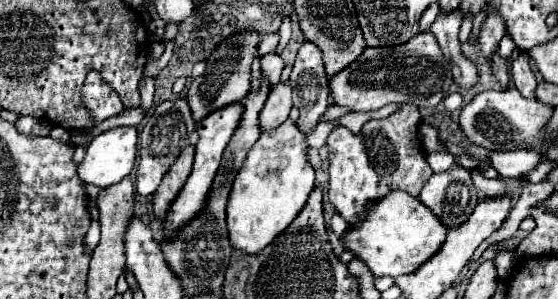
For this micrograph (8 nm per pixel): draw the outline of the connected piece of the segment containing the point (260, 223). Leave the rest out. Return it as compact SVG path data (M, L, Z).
M290 119L270 133L262 133L238 171L228 197L228 233L236 251L258 255L298 217L314 189L314 169L306 161L304 133Z

